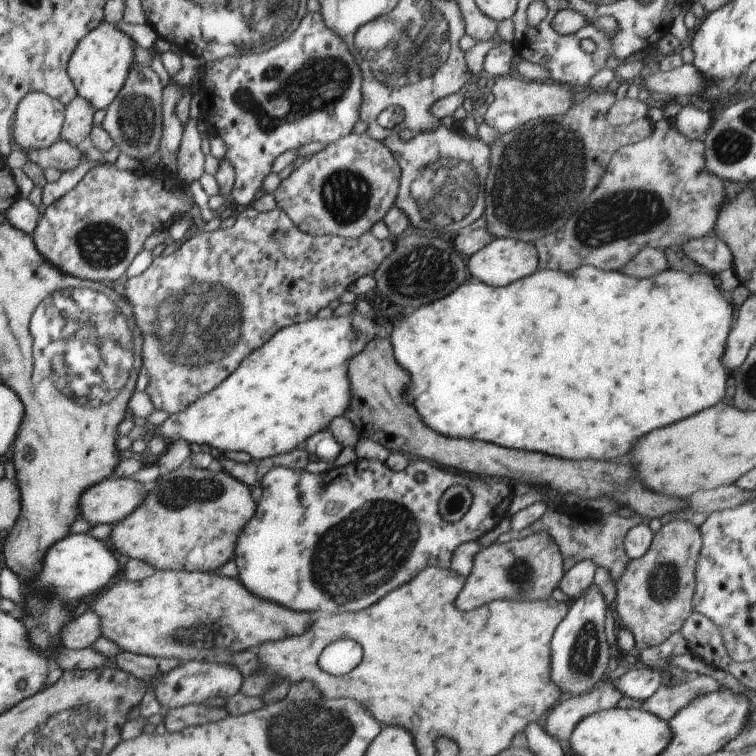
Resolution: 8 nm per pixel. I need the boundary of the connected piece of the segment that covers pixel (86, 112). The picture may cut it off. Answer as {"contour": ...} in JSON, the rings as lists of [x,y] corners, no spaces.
{"contour":[[[77,95],[67,106],[67,123],[63,126],[63,138],[70,144],[78,145],[92,130],[94,108],[88,100]]]}

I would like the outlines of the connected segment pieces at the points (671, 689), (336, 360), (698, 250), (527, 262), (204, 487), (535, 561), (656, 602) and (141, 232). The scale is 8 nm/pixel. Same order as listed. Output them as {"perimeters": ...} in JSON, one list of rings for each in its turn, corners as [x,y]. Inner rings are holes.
{"perimeters":[[[[700,674],[694,680],[678,682],[674,686],[662,684],[648,700],[642,704],[642,709],[660,716],[662,720],[669,721],[676,713],[685,706],[688,706],[696,697],[716,692],[721,685],[712,676]]],[[[355,312],[326,319],[314,317],[284,327],[260,348],[249,353],[240,366],[212,392],[196,400],[186,410],[171,414],[164,424],[150,427],[146,441],[153,435],[159,435],[170,442],[186,440],[188,444],[210,446],[222,454],[246,452],[252,459],[258,460],[292,452],[313,434],[328,429],[332,420],[344,417],[344,412],[350,408],[352,396],[348,380],[350,360],[364,350],[364,345],[378,338],[379,327],[375,319]]],[[[714,234],[684,242],[682,251],[702,268],[706,268],[712,276],[733,268],[733,256],[730,249]]],[[[494,237],[488,246],[475,252],[466,262],[472,279],[490,286],[508,286],[525,276],[530,276],[539,268],[538,253],[533,243],[514,238]]],[[[192,465],[188,468],[180,466],[174,472],[163,471],[159,478],[149,485],[148,496],[144,498],[144,502],[112,528],[111,544],[120,554],[144,561],[157,570],[216,570],[232,558],[240,530],[254,516],[254,508],[257,506],[254,495],[255,491],[252,488],[226,471],[214,472]]],[[[548,532],[525,538],[517,535],[507,543],[492,543],[474,558],[474,566],[466,577],[464,588],[456,598],[456,608],[462,612],[474,610],[494,600],[546,600],[559,587],[564,576],[564,564],[559,546]]],[[[676,519],[665,526],[655,526],[654,536],[644,556],[638,560],[629,560],[626,572],[620,576],[616,584],[616,612],[619,624],[630,630],[635,638],[636,651],[662,644],[672,634],[681,632],[684,621],[694,612],[692,597],[696,588],[695,568],[703,547],[699,527],[688,520]]],[[[114,163],[93,165],[68,194],[42,208],[33,235],[36,248],[51,265],[68,276],[89,281],[114,282],[126,272],[138,253],[142,252],[148,236],[155,230],[168,229],[182,214],[192,210],[195,204],[192,195],[181,184],[177,176],[166,176],[157,168],[155,171],[149,168],[144,172],[133,173],[116,168]]]]}

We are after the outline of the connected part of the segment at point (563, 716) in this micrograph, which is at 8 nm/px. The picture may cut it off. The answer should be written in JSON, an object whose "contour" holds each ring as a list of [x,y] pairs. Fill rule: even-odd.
{"contour":[[[605,678],[586,694],[565,697],[546,714],[542,727],[555,739],[569,740],[583,718],[617,707],[624,694],[614,684],[616,680]]]}

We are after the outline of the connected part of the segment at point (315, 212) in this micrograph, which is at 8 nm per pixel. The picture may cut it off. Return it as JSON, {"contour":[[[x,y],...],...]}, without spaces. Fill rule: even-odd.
{"contour":[[[348,133],[334,142],[328,143],[324,150],[312,154],[306,162],[286,179],[273,192],[278,208],[282,209],[298,230],[312,236],[336,235],[355,239],[370,231],[376,222],[383,220],[395,205],[399,189],[401,170],[395,156],[383,143],[368,134]]]}

